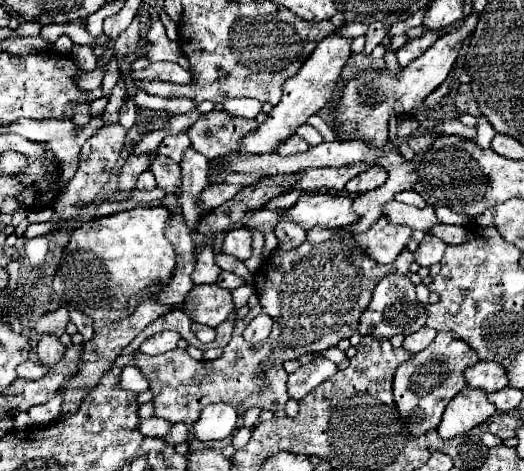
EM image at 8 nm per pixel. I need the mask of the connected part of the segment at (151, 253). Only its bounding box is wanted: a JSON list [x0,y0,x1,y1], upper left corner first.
[54,207,176,417]

